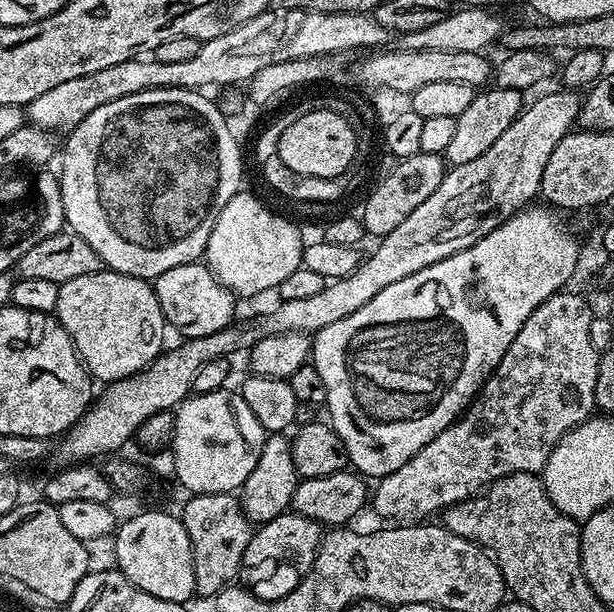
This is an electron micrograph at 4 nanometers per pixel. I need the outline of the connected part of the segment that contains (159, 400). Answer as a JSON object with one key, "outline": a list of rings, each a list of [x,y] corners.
{"outline":[[[566,87],[560,90],[560,93],[543,93],[532,105],[530,102],[485,155],[469,163],[450,166],[443,174],[441,187],[437,187],[437,191],[433,191],[433,195],[429,195],[429,199],[425,199],[421,207],[416,207],[394,231],[382,237],[376,244],[379,246],[368,257],[366,254],[349,276],[334,278],[310,299],[279,301],[268,317],[260,319],[259,325],[232,323],[213,335],[184,340],[179,343],[183,345],[168,348],[156,357],[144,372],[110,382],[99,402],[96,405],[94,402],[60,440],[64,440],[57,445],[59,457],[63,460],[60,462],[87,463],[95,459],[91,457],[111,453],[127,440],[131,441],[151,415],[174,410],[192,396],[193,379],[197,371],[201,371],[201,363],[209,363],[209,359],[218,357],[230,358],[238,349],[250,350],[268,333],[297,331],[318,335],[322,329],[338,326],[359,315],[355,313],[361,312],[378,293],[390,290],[401,279],[417,275],[417,271],[425,267],[441,263],[441,259],[462,255],[501,222],[508,221],[520,209],[528,208],[540,196],[541,175],[545,175],[545,163],[549,163],[553,147],[576,128],[579,119],[580,94]]]}

